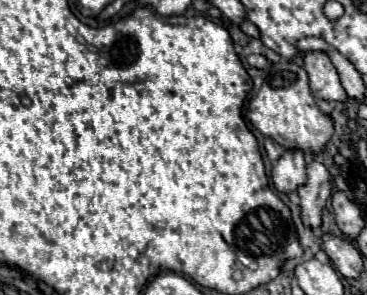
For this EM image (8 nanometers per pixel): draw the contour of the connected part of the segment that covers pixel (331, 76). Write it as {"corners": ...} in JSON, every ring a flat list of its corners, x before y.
{"corners":[[306,53,304,55,304,69,308,73,310,93,316,99,340,101,340,103,350,101,344,87,340,85,338,71,334,69,334,65,326,53]]}

